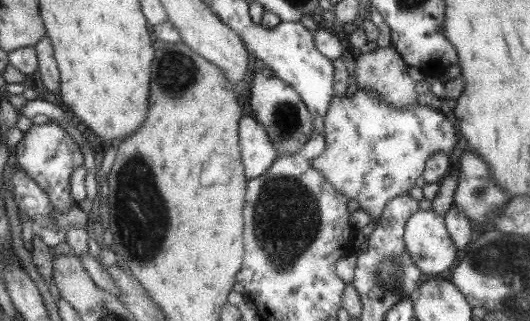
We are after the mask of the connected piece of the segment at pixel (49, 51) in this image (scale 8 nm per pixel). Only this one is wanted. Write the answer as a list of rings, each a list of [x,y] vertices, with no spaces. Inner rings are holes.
[[[47,32],[33,47],[38,56],[39,80],[42,82],[40,86],[45,86],[49,96],[52,97],[53,94],[60,92],[61,78],[52,42]]]

